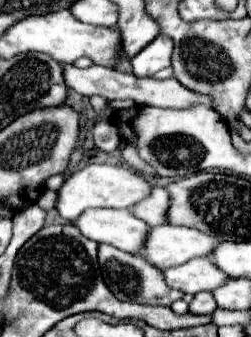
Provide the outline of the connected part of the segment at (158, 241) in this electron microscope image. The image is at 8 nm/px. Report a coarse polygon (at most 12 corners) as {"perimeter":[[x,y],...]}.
{"perimeter":[[157,226],[141,258],[165,270],[213,254],[219,240],[187,226]]}

